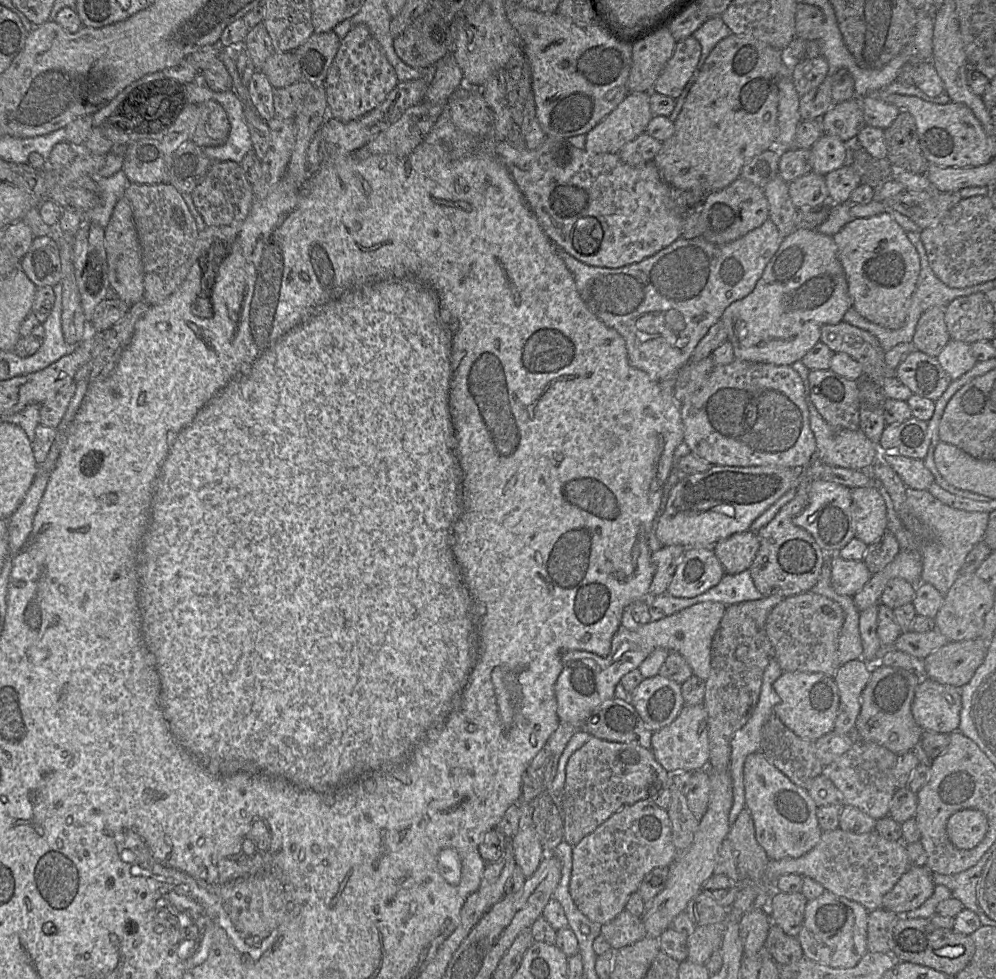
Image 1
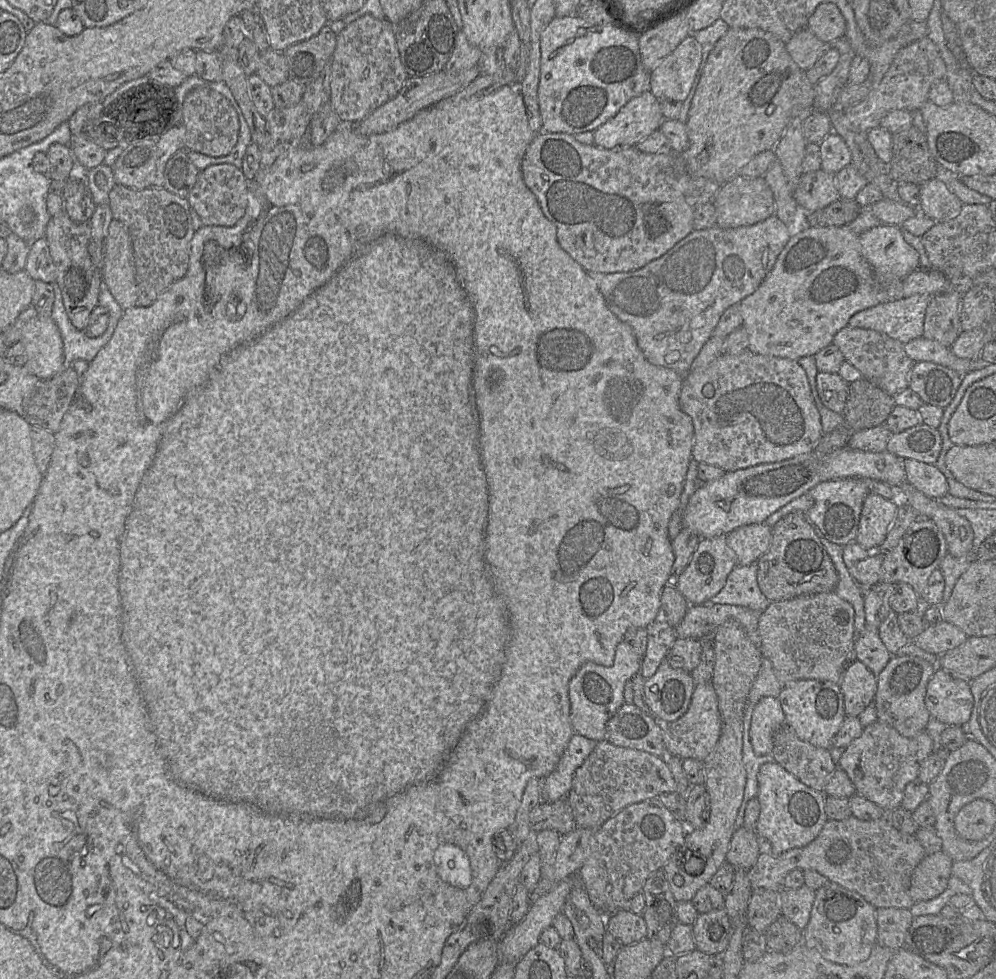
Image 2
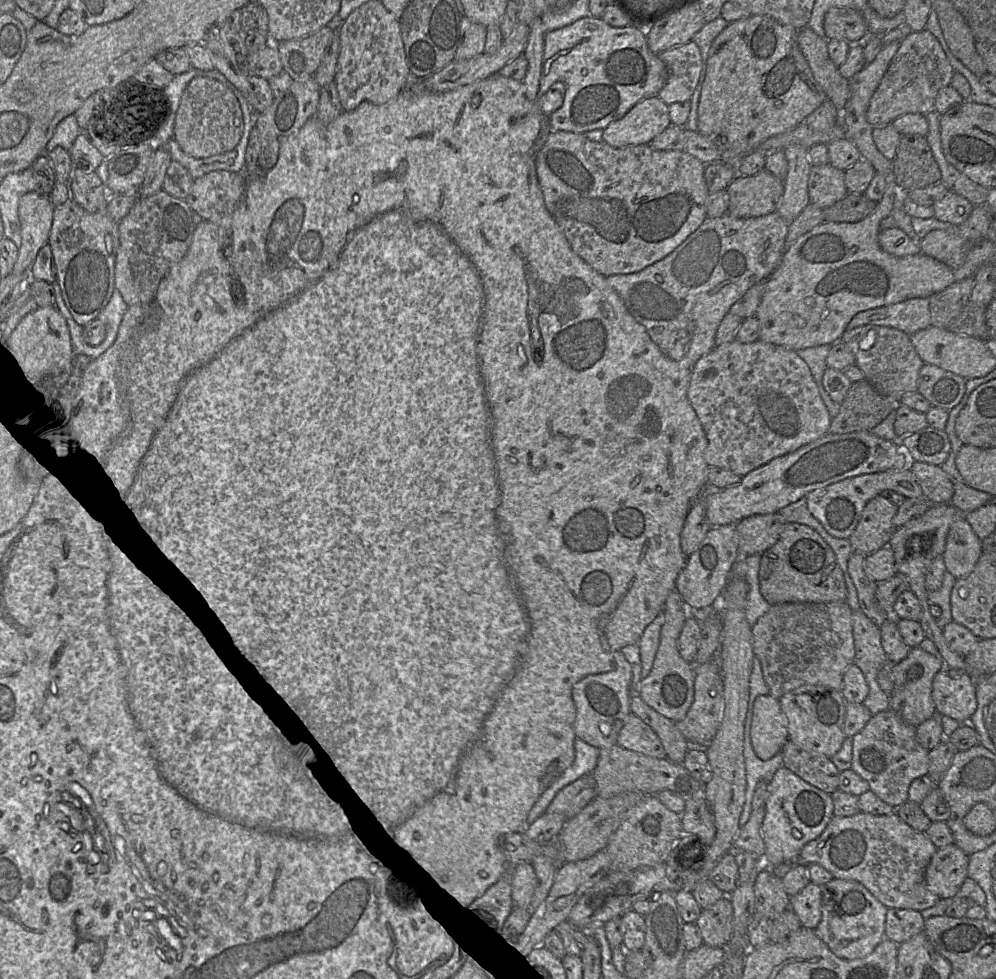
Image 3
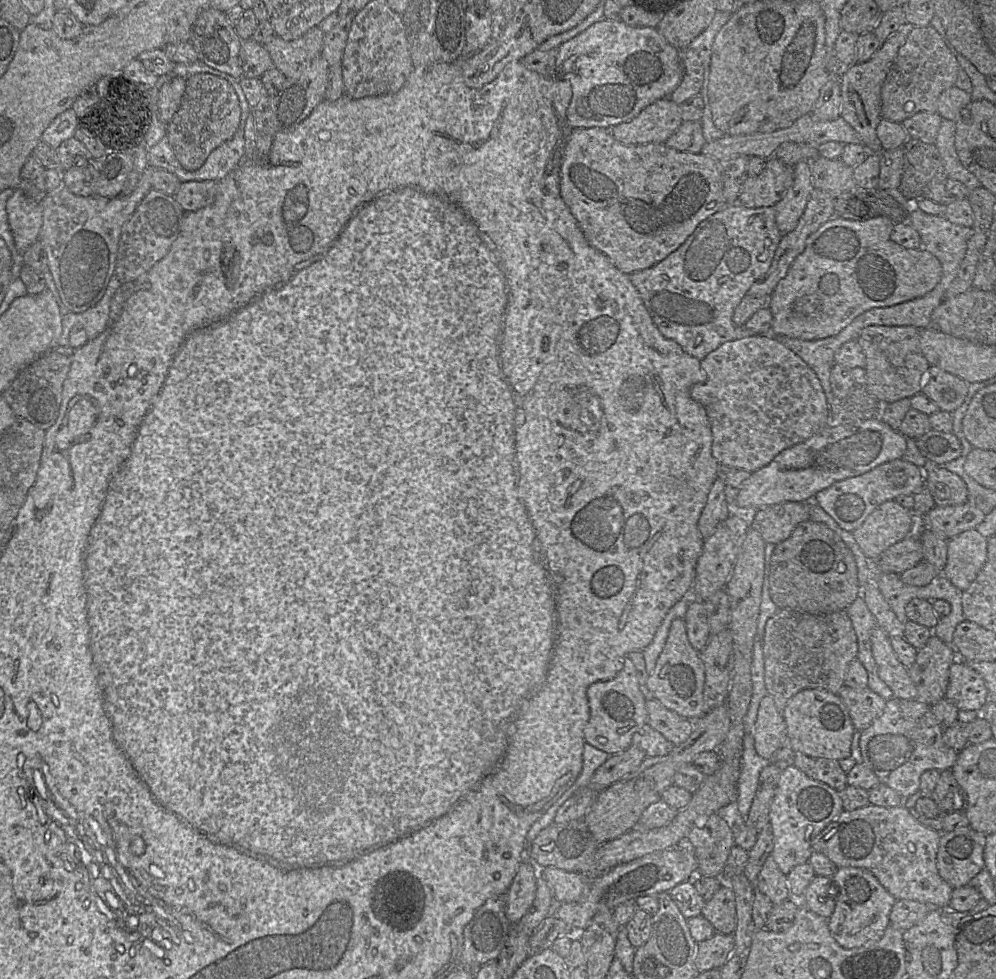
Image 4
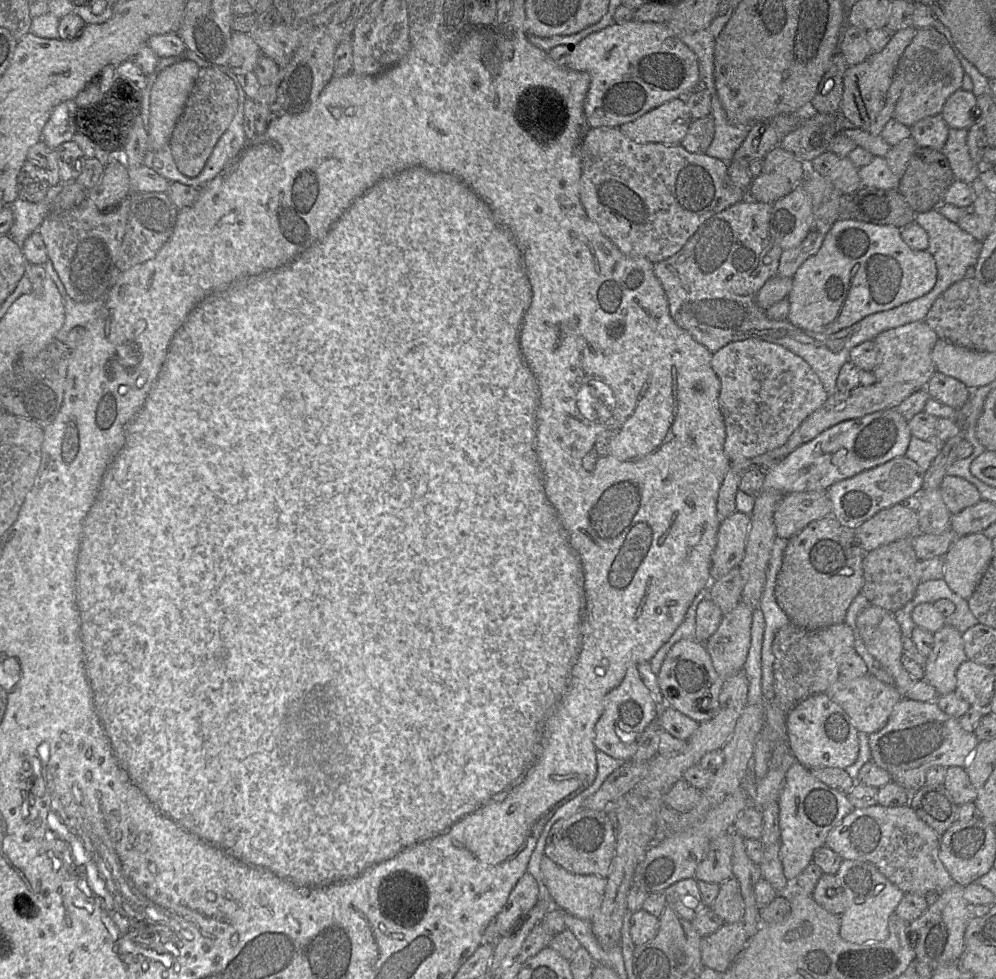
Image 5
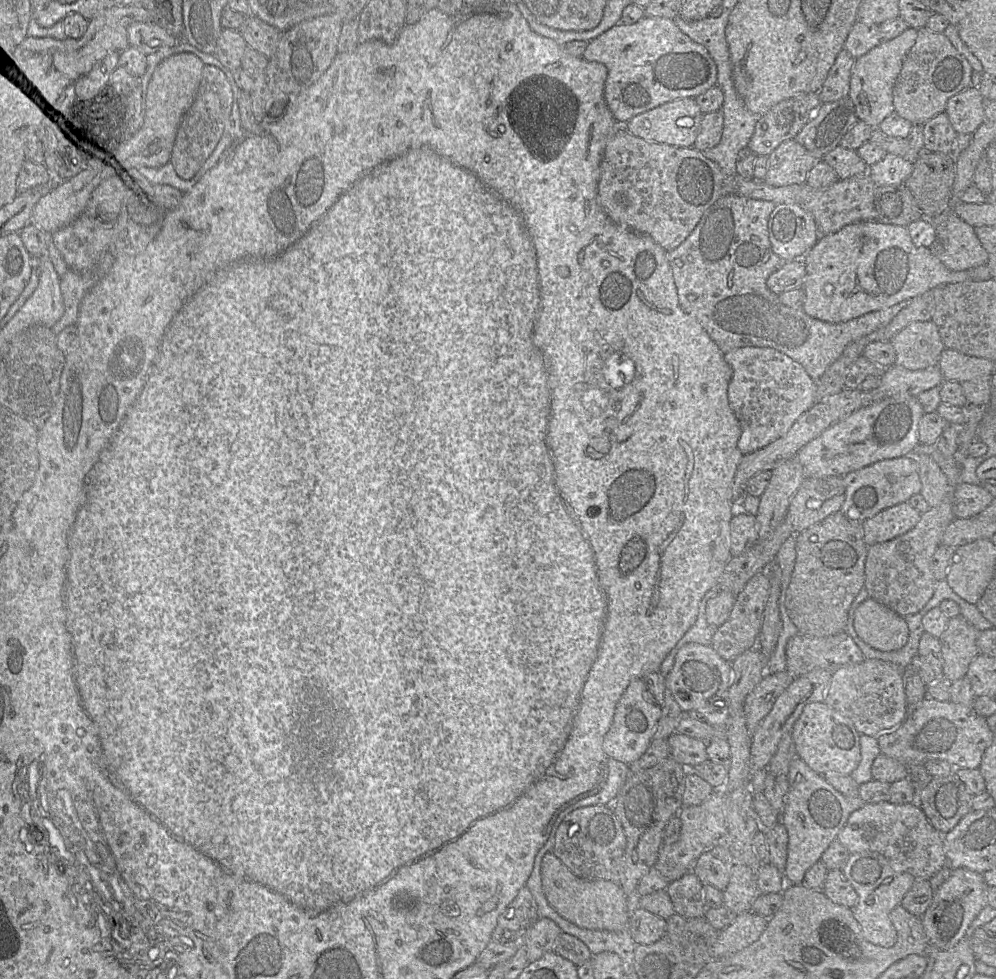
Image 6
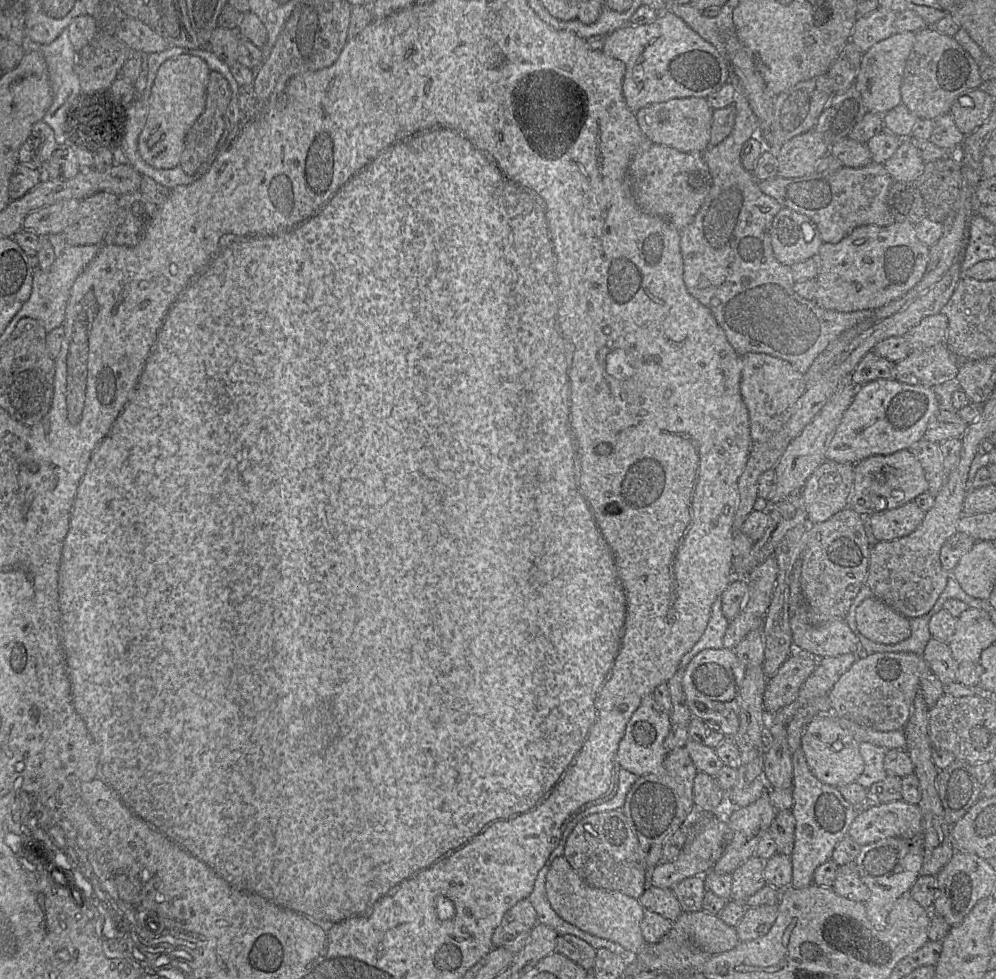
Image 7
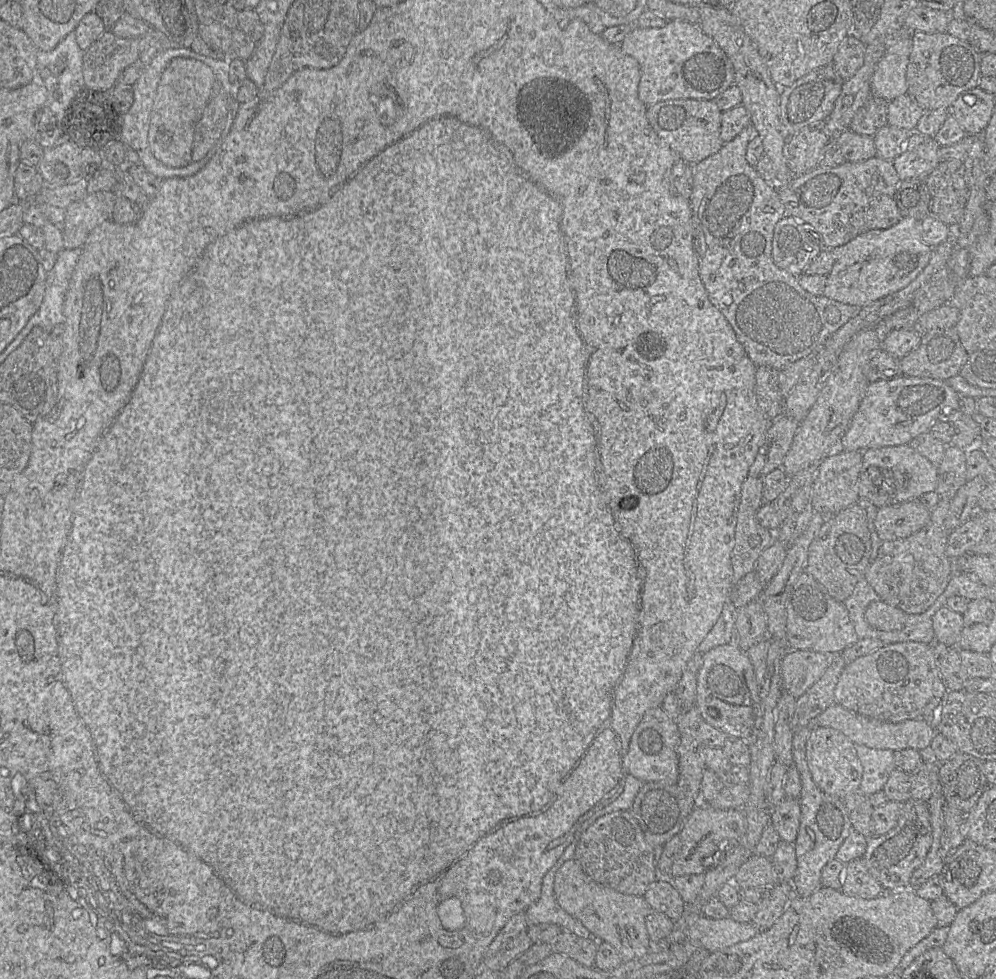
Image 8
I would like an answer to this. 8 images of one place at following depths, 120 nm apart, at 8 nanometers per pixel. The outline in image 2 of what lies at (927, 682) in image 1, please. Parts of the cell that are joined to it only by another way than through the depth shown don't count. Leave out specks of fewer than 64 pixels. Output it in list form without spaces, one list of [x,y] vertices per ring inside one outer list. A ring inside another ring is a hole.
[[[938,667],[927,684],[925,694],[925,706],[931,718],[948,726],[965,727],[973,705],[970,681],[954,677]]]

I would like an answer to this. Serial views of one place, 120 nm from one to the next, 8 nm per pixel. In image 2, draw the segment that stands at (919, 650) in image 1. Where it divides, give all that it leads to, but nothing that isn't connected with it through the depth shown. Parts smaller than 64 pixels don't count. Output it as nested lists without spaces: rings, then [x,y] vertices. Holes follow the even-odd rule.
[[[942,620],[935,625],[926,625],[911,641],[924,651],[940,656],[966,639],[967,635],[960,628]]]

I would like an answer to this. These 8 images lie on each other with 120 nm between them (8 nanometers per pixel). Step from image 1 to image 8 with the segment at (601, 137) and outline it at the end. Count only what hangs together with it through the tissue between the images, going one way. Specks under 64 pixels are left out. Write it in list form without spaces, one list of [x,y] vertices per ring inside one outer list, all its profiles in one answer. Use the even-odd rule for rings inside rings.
[[[672,99],[647,107],[646,117],[659,138],[679,158],[695,165],[717,153],[725,144],[720,137],[721,113],[713,100]]]

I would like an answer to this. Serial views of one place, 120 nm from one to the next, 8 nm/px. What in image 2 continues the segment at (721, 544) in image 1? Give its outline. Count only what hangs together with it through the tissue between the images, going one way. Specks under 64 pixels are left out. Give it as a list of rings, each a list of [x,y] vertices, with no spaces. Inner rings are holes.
[[[765,523],[741,526],[725,535],[728,547],[736,557],[737,565],[757,562],[767,552],[772,539],[772,528]]]

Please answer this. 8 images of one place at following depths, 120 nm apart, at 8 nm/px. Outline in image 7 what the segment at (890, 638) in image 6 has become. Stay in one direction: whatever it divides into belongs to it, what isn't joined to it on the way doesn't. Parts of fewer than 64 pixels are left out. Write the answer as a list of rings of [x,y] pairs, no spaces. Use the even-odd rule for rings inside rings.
[[[875,597],[865,599],[856,609],[858,631],[881,644],[895,644],[910,636],[909,619]]]

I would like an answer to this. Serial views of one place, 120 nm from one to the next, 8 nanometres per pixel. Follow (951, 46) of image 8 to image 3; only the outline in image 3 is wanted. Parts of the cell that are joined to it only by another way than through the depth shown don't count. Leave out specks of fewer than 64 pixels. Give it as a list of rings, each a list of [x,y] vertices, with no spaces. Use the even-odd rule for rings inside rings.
[[[928,30],[912,31],[900,42],[899,48],[872,95],[866,112],[867,121],[875,128],[886,126],[901,115],[927,114],[935,110],[938,91],[950,86],[954,70],[939,41]]]

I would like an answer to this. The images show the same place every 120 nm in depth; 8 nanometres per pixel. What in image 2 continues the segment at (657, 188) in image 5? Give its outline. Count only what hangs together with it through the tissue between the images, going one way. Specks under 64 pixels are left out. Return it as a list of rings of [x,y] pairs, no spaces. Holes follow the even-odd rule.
[[[542,132],[536,133],[529,144],[522,159],[521,171],[526,186],[535,195],[543,214],[555,225],[559,245],[586,272],[615,273],[637,270],[664,255],[676,243],[694,230],[693,217],[694,207],[696,206],[692,206],[687,200],[687,192],[693,177],[690,175],[681,153],[644,153],[639,151],[635,146],[605,149],[599,148],[594,144],[581,144],[571,134]]]

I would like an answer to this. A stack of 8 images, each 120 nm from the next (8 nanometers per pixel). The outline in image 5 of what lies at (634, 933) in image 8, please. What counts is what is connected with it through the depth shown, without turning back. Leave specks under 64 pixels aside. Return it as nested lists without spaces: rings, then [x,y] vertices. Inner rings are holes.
[[[545,855],[541,859],[540,870],[555,906],[590,922],[603,901],[606,878],[570,873]]]

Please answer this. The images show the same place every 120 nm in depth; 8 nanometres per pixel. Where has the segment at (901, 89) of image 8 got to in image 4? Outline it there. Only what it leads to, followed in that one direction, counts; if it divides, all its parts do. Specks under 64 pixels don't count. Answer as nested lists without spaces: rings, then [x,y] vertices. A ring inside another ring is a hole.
[[[905,23],[895,33],[891,34],[872,57],[860,64],[853,64],[847,68],[840,77],[841,86],[841,114],[847,123],[857,132],[861,144],[871,153],[882,151],[881,143],[877,137],[876,128],[881,117],[881,88],[886,75],[897,56],[899,48],[904,44],[908,34],[914,28]]]

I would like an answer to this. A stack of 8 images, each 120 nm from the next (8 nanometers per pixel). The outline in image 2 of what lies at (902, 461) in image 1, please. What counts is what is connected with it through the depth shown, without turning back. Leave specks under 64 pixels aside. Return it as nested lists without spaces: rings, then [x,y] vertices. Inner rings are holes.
[[[913,459],[903,460],[906,483],[924,495],[939,499],[948,493],[945,476],[934,464],[927,464]]]

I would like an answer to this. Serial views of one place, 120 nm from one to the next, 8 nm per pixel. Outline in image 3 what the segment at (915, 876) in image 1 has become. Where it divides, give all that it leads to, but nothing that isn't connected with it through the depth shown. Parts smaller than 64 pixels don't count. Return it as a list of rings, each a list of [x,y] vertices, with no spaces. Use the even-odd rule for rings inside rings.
[[[955,843],[937,849],[925,871],[925,884],[927,888],[940,898],[955,897],[964,880],[968,877],[969,855]]]

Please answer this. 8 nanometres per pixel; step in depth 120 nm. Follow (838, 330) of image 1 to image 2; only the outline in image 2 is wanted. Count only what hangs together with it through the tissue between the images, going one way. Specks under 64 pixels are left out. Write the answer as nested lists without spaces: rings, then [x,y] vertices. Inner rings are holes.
[[[849,325],[842,328],[834,336],[832,344],[836,345],[844,356],[874,385],[889,395],[895,395],[909,387],[914,361],[905,352],[902,342],[892,339],[884,333],[864,328],[854,328]]]

